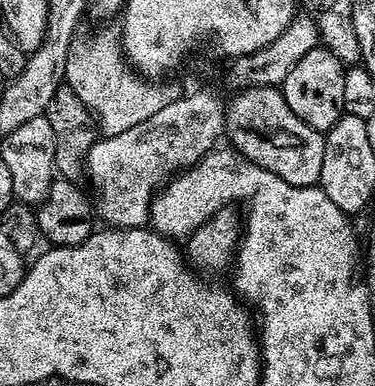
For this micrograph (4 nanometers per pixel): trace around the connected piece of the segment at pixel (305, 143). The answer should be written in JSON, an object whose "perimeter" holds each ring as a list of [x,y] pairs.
{"perimeter":[[[251,85],[249,89],[241,90],[231,101],[228,101],[228,108],[226,109],[226,132],[225,136],[230,137],[229,144],[233,148],[237,149],[243,157],[248,158],[248,160],[254,165],[259,165],[264,167],[268,171],[272,171],[272,175],[276,175],[280,179],[284,179],[284,183],[292,183],[296,187],[308,187],[309,185],[318,185],[320,182],[320,166],[324,163],[324,143],[326,142],[323,130],[313,129],[308,123],[304,123],[304,119],[300,119],[296,115],[296,111],[292,111],[292,107],[288,107],[288,103],[284,99],[281,88],[275,87],[273,85]]]}

